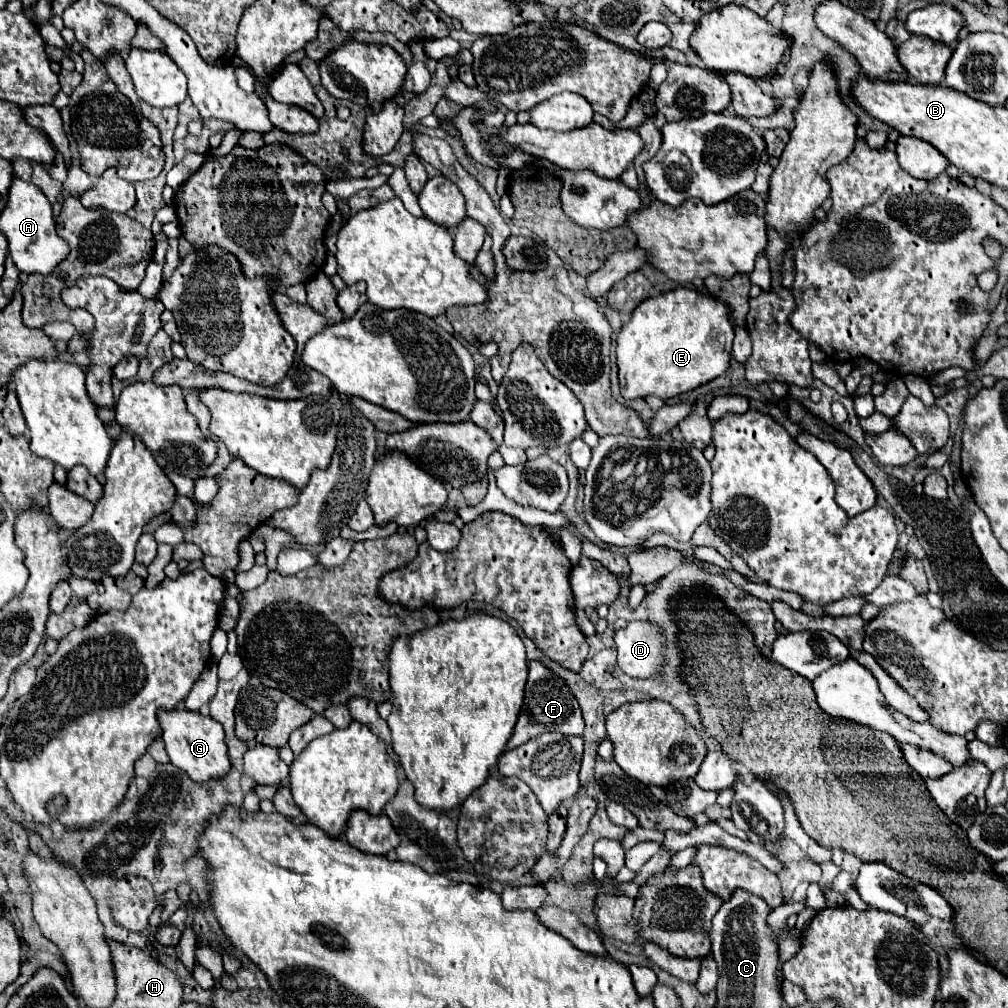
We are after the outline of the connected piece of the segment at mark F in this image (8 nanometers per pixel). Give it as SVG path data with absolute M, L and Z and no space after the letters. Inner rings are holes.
M530 661L530 675L526 683L526 693L524 693L524 705L520 709L514 733L508 741L508 749L516 749L530 741L532 737L546 733L546 731L560 731L564 735L582 735L584 731L584 719L580 705L568 685L560 681L542 661Z

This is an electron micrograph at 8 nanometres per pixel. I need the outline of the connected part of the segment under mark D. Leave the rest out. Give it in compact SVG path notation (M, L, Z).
M630 621L628 627L614 635L618 649L618 665L630 677L652 677L660 671L662 635L648 621Z

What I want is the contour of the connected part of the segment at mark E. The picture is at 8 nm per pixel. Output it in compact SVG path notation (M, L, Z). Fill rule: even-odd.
M678 287L668 293L644 299L634 309L630 321L622 325L616 339L616 363L622 397L644 399L648 395L656 395L658 399L666 401L720 377L730 367L732 339L734 327L728 319L728 305L720 299L714 299L688 287Z

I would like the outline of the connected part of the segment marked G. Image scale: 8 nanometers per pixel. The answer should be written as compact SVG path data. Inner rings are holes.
M186 709L160 711L160 725L162 725L162 737L172 765L184 769L192 781L204 783L228 775L232 763L228 757L228 747L224 743L224 729L212 717L202 717L200 713L186 711Z

